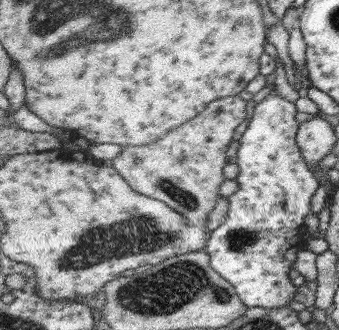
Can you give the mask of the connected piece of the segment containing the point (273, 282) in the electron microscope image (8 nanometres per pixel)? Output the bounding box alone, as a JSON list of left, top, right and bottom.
[205,88,320,308]

